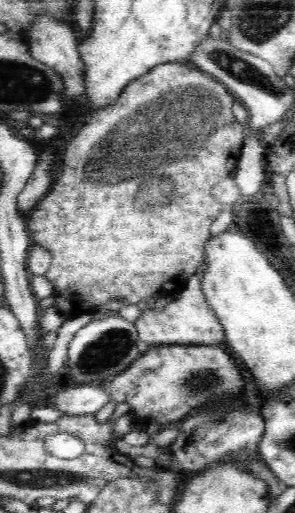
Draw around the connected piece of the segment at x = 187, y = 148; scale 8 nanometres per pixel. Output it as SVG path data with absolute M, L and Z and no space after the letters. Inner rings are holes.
M168 62L155 66L154 69L149 70L143 74L142 77L136 78L133 82L130 82L126 86L126 89L122 92L122 97L119 98L119 101L114 106L111 106L110 109L104 109L102 113L95 114L94 118L91 118L91 122L88 122L87 126L83 126L82 130L79 130L79 133L71 140L71 143L67 144L63 152L65 153L65 158L62 158L62 171L59 175L56 176L50 191L41 199L41 202L38 202L37 208L33 209L31 218L27 222L28 233L30 234L31 240L35 242L35 245L43 246L51 253L52 261L51 268L44 274L45 278L52 284L53 287L53 298L57 300L54 302L54 306L59 308L60 315L63 317L66 316L81 316L81 314L93 314L97 306L107 305L111 302L111 298L115 296L123 296L125 294L125 300L121 300L123 304L137 304L141 302L143 298L159 298L159 296L165 296L165 294L179 294L183 292L183 286L187 286L189 278L197 272L199 265L204 262L204 242L210 236L211 224L217 220L217 216L223 209L223 205L220 202L217 202L215 198L212 197L211 189L215 188L216 184L221 182L222 178L231 177L238 170L239 166L239 156L242 146L246 137L243 136L243 128L241 124L238 124L237 120L234 118L232 112L232 106L235 106L235 101L237 98L228 90L228 88L222 83L219 82L215 77L210 74L204 73L197 68L185 64L183 62Z

